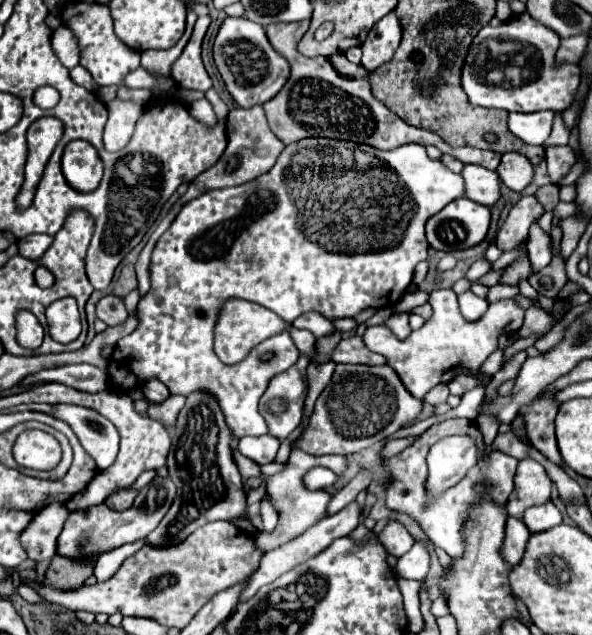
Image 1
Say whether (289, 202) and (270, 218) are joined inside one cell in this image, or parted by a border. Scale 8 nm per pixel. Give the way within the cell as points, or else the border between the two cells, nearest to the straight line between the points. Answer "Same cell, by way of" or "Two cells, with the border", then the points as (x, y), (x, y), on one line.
Same cell, by way of (280, 212)

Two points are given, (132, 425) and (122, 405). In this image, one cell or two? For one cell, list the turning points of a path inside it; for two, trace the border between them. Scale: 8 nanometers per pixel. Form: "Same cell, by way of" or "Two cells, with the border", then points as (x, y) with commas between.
Same cell, by way of (134, 422)

